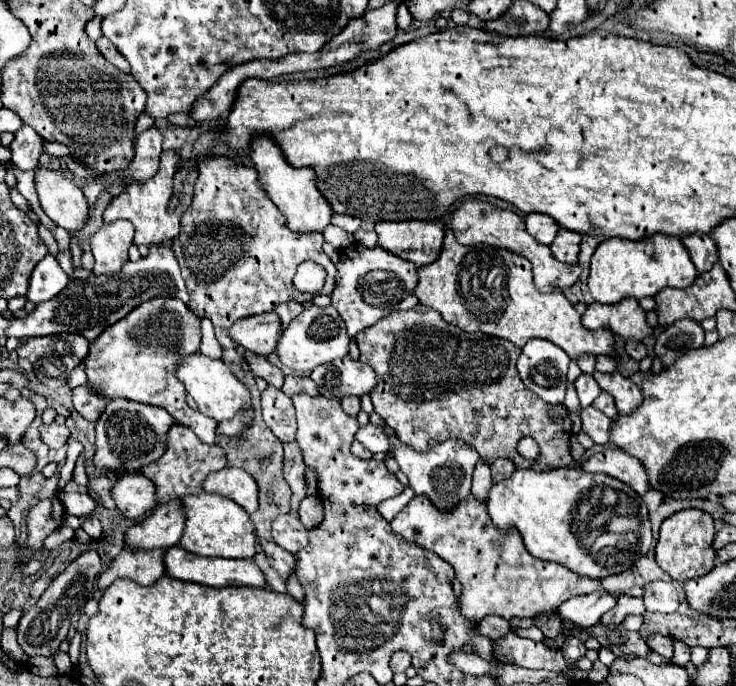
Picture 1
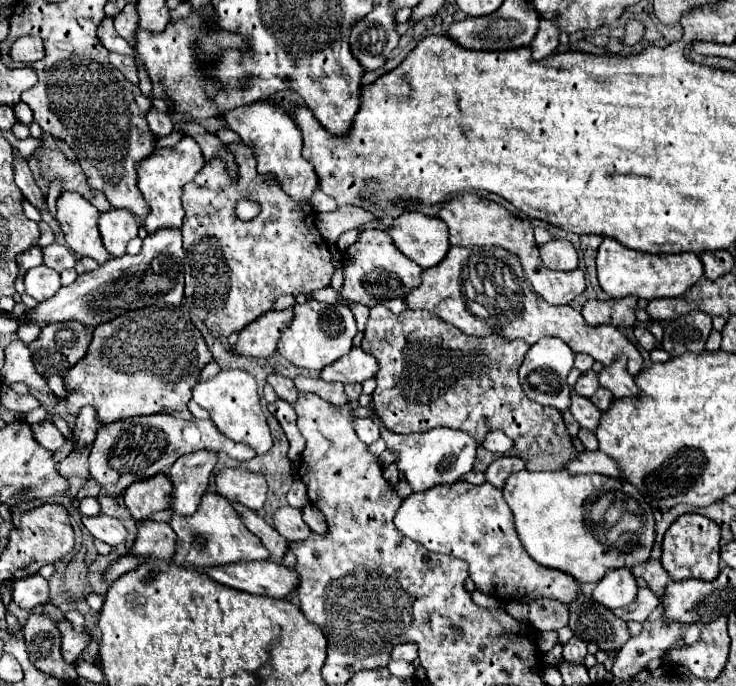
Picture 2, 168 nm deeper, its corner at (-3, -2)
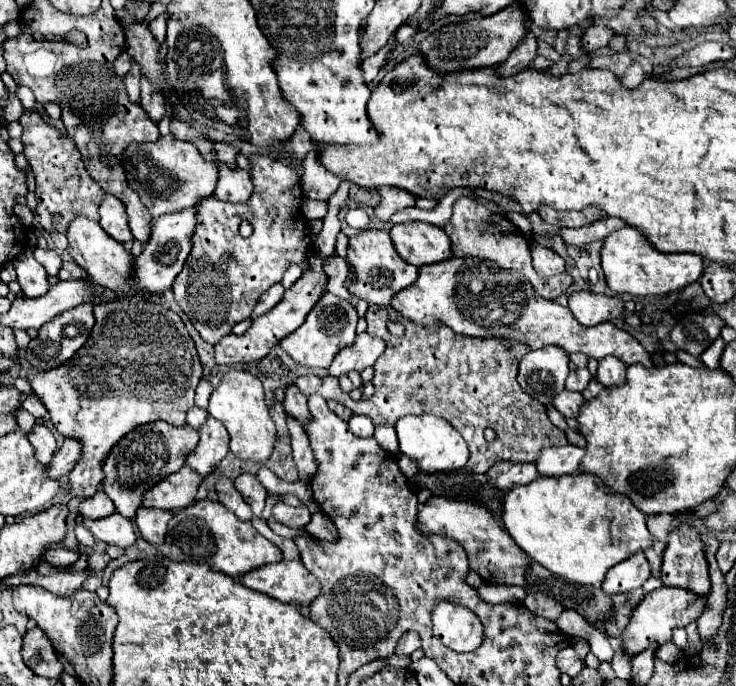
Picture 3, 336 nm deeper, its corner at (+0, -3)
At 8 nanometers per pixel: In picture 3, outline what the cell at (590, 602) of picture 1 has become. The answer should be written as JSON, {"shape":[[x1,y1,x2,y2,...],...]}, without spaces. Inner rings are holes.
{"shape":[[637,552,633,558,621,562,621,566,613,566,613,570,609,570,601,584,601,590,609,596,625,594,635,588,641,588,649,576,651,570,649,564,645,562,645,554]]}

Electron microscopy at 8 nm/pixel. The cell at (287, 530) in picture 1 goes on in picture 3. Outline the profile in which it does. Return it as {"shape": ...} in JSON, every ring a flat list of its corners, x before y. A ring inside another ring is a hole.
{"shape":[[279,502,273,508,273,518,289,528,305,528,311,518,311,512,307,508,293,508,293,506]]}

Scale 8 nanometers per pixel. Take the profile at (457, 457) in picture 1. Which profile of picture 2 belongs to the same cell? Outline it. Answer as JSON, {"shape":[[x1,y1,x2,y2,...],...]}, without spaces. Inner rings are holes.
{"shape":[[376,414,371,419,379,426,382,439,388,443,388,449,398,455,396,467,404,473,406,481,412,485,414,491,426,491,436,485,456,483,462,479,462,475,472,471,476,459,476,441,464,431,456,431,450,427,434,427,424,433,400,435,384,429]]}

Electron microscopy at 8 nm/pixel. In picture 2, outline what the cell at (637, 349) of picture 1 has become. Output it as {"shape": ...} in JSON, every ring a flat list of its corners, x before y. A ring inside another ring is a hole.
{"shape":[[636,327,636,341,638,341,644,349,648,349,648,351,656,349,656,339,654,339,654,335,652,335,648,329]]}

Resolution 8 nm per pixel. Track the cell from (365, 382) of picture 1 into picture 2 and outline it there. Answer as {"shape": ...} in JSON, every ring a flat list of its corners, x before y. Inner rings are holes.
{"shape":[[352,347,348,355,340,357,332,365,322,369,322,379,326,381,340,381,340,383,362,383,364,379,374,377,378,371,378,361,364,353,362,347]]}

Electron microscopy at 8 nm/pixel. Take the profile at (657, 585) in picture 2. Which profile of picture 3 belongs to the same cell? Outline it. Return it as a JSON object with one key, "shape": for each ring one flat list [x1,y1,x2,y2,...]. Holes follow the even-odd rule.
{"shape":[[653,542,653,546,649,550,645,550,645,556,647,556,647,562,651,566,651,574,653,576,661,574,661,556,663,556,663,550,665,550,663,542]]}

